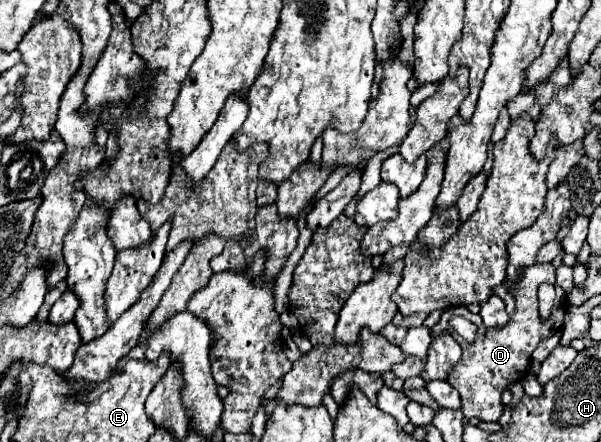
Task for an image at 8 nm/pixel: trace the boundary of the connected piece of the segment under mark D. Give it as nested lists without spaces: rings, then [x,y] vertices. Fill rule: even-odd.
[[[536,264],[536,266],[528,268],[524,272],[524,278],[520,278],[520,288],[512,288],[512,284],[506,284],[506,282],[504,282],[504,286],[510,292],[516,290],[514,292],[516,314],[510,318],[508,326],[490,330],[490,328],[484,328],[478,314],[472,314],[466,308],[448,308],[442,312],[440,322],[430,328],[430,332],[434,336],[438,336],[442,332],[450,332],[450,324],[448,324],[450,316],[464,316],[470,322],[478,324],[476,344],[468,344],[464,340],[460,342],[464,356],[462,356],[460,366],[456,366],[456,372],[452,372],[452,376],[448,376],[448,382],[462,396],[464,416],[466,418],[480,418],[482,422],[498,422],[500,420],[500,416],[504,412],[504,404],[502,404],[504,388],[512,384],[512,378],[514,378],[514,382],[518,382],[518,380],[522,380],[522,376],[526,376],[526,370],[530,366],[530,356],[536,350],[538,342],[552,336],[554,332],[558,332],[562,326],[562,320],[564,320],[564,314],[566,314],[566,294],[556,284],[556,272],[554,272],[554,266],[550,266],[550,264]],[[542,282],[552,282],[556,286],[556,292],[558,292],[552,314],[546,320],[542,320],[538,314],[538,286]]]

